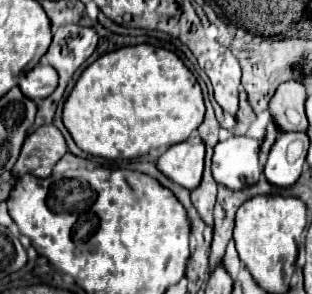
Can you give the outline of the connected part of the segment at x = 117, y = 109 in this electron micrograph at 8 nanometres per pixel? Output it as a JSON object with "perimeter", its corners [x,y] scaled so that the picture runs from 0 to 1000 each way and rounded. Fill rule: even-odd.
{"perimeter":[[[439,150],[343,177],[266,238],[266,252],[253,259],[247,286],[208,340],[202,422],[266,517],[304,531],[311,503],[311,531],[369,544],[369,510],[394,537],[446,537],[484,503],[542,503],[599,476],[606,456],[619,456],[638,435],[651,388],[657,354],[644,293],[631,286],[619,245],[587,218],[587,204],[548,170],[497,163],[484,150]]]}

